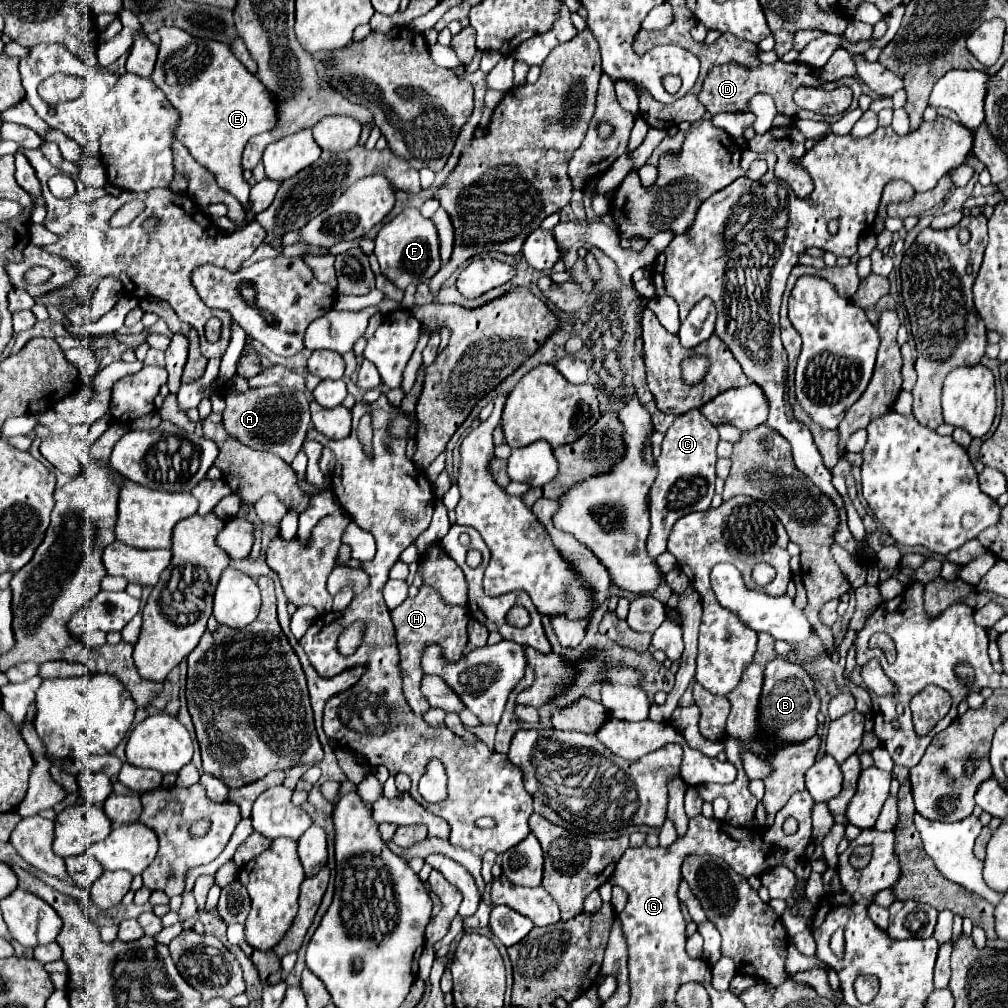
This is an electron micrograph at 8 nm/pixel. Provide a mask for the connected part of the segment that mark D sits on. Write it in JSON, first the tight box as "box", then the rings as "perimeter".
{"box":[699,61,819,116],"perimeter":[[[777,61],[773,65],[761,65],[755,69],[745,69],[741,65],[721,65],[713,67],[703,83],[699,93],[699,101],[705,105],[707,112],[712,115],[728,112],[748,112],[748,101],[755,93],[769,93],[773,95],[776,109],[779,113],[792,116],[797,112],[797,105],[793,103],[793,91],[799,85],[813,85],[819,83],[819,71],[807,63],[783,63]]]}

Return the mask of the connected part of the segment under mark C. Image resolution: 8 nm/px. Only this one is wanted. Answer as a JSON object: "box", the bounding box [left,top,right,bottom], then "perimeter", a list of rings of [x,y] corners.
{"box":[646,409,719,559],"perimeter":[[[693,409],[675,419],[675,423],[667,429],[663,439],[663,449],[657,459],[657,479],[649,492],[649,511],[651,529],[646,548],[651,559],[657,559],[667,549],[667,537],[671,533],[673,523],[691,513],[705,511],[711,505],[715,495],[715,461],[719,433],[709,419],[699,409]]]}

